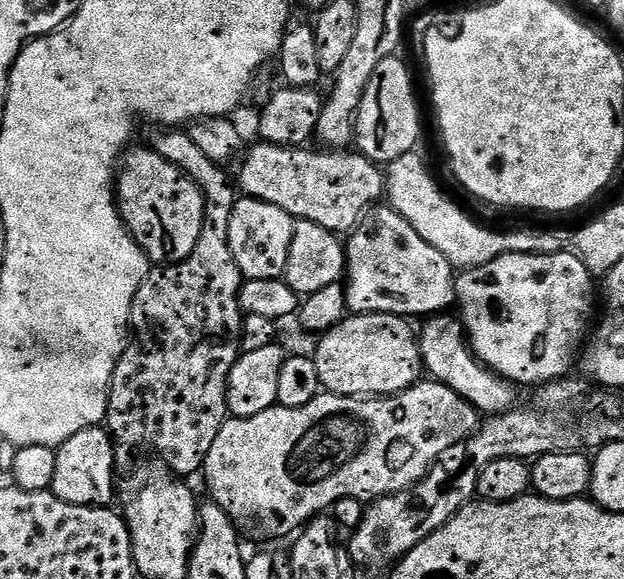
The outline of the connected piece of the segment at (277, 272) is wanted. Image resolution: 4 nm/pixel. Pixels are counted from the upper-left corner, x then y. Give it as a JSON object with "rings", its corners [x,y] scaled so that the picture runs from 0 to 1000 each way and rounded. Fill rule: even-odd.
{"rings":[[[409,340],[377,345],[372,378],[365,383],[365,427],[372,427],[372,447],[378,447],[378,461],[385,461],[393,484],[442,484],[457,473],[473,380],[462,364],[449,364],[449,358],[412,347]]]}

